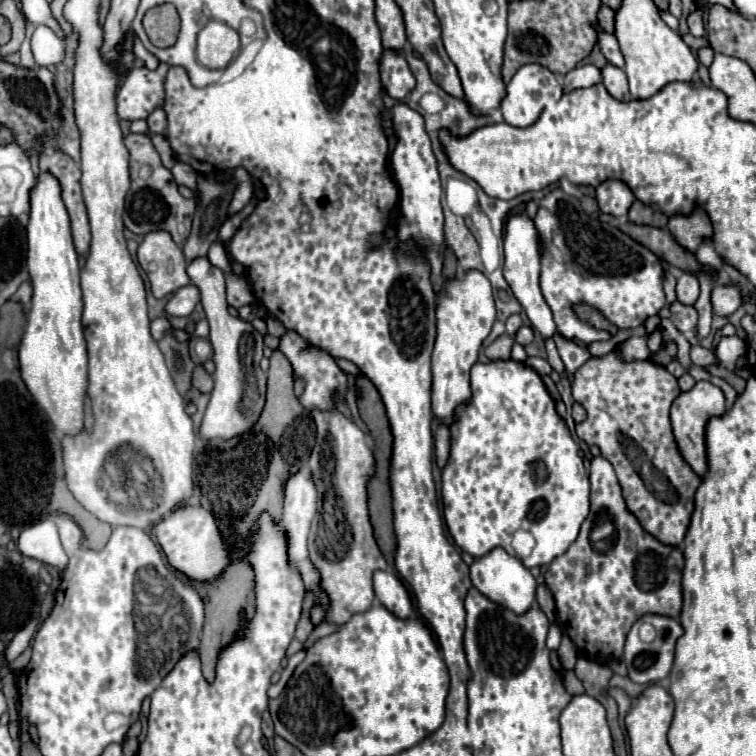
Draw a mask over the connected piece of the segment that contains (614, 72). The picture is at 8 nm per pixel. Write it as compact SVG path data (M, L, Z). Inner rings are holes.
M606 64L602 68L602 84L606 86L606 90L620 102L630 102L630 92L628 92L628 80L622 68L612 68L610 64Z

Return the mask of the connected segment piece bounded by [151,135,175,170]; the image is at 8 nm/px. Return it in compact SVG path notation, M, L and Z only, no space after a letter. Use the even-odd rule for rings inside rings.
M152 135L151 139L154 147L156 147L155 149L159 155L161 155L160 158L162 163L170 170L174 165L171 163L175 162L175 157L172 156L174 152L171 149L169 142L166 140L166 137L163 135Z

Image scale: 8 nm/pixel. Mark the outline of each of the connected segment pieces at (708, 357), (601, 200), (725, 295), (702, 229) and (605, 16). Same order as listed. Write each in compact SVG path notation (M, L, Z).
M692 342L692 350L690 350L690 358L696 366L712 366L716 364L716 356L712 350L702 348L698 342Z
M606 180L595 189L595 198L602 212L624 216L634 202L632 190L622 180Z
M728 282L728 284L716 284L712 290L712 306L718 316L730 316L736 312L742 304L742 290L740 286Z
M692 210L688 216L670 216L668 230L676 238L676 242L690 252L696 252L704 240L712 238L710 222L696 210Z
M602 6L600 12L598 12L600 26L602 26L602 30L608 32L608 34L614 34L614 16L616 16L616 12L614 12L612 8L608 8L608 6Z

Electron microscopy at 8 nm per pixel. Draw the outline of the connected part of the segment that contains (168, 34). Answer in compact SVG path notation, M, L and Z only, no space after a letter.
M160 4L146 12L144 30L150 42L158 48L172 46L180 30L180 16L172 4Z

